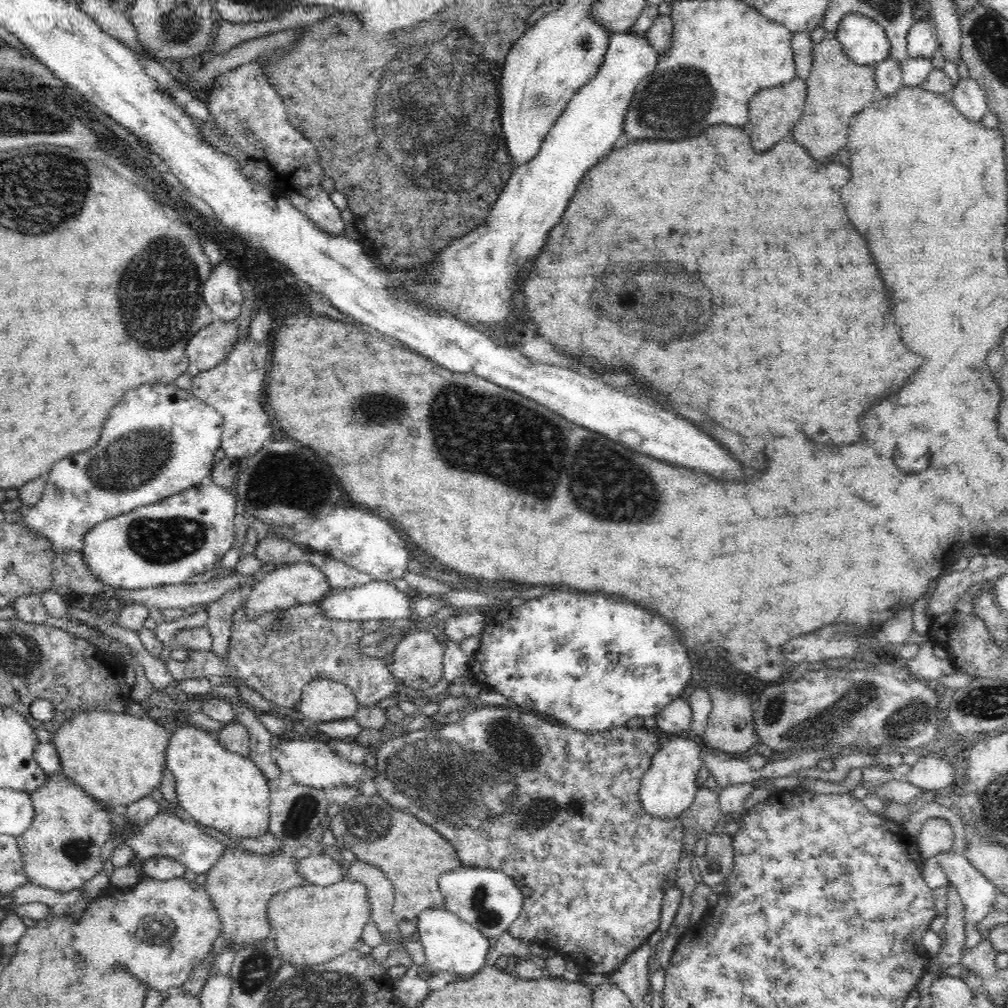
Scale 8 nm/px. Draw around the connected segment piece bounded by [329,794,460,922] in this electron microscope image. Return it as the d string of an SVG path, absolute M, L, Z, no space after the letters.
M357 794L341 806L340 812L331 818L330 827L337 840L337 847L348 848L356 857L376 868L379 868L393 884L395 901L394 914L400 920L416 922L418 914L426 908L440 908L444 904L443 894L439 889L439 876L448 870L460 868L456 849L444 840L429 824L424 823L413 814L395 809L380 795L365 796Z

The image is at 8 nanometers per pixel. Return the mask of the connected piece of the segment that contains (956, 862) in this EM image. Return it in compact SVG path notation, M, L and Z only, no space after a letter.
M953 850L937 854L943 872L949 882L958 891L965 908L965 924L971 929L982 922L998 893L996 885L992 884L964 854L960 855Z

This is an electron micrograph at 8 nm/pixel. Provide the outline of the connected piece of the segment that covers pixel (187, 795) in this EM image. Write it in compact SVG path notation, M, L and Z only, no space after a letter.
M179 720L178 727L170 732L165 762L165 766L171 770L175 778L177 801L188 814L191 814L195 824L201 825L204 829L214 828L231 838L256 838L268 833L271 804L269 780L253 760L232 753L218 744L215 733Z

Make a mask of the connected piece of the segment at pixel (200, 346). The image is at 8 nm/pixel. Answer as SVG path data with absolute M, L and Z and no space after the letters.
M214 318L208 326L200 328L188 342L185 353L189 358L188 374L194 378L200 372L212 371L216 364L224 362L228 352L234 348L238 336L236 321Z

